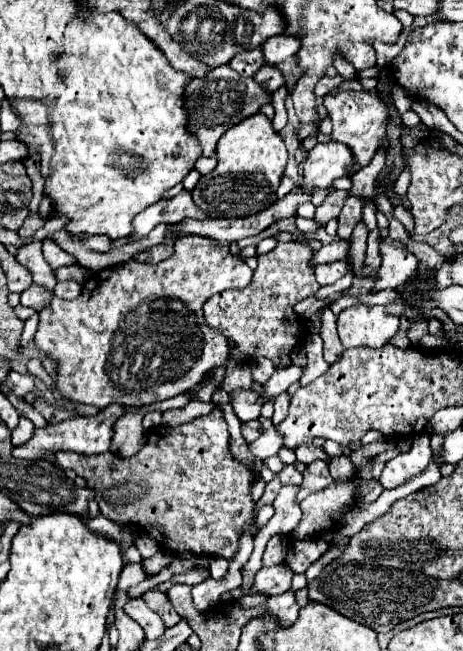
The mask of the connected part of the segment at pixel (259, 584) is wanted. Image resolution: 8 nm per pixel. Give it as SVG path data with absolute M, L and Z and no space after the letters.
M275 565L272 567L263 567L255 579L253 579L253 585L249 591L243 591L243 589L231 589L229 595L233 599L239 599L243 595L255 595L255 593L263 593L267 597L271 595L279 595L279 593L285 593L291 589L291 579L293 579L294 573L288 568L282 565Z

